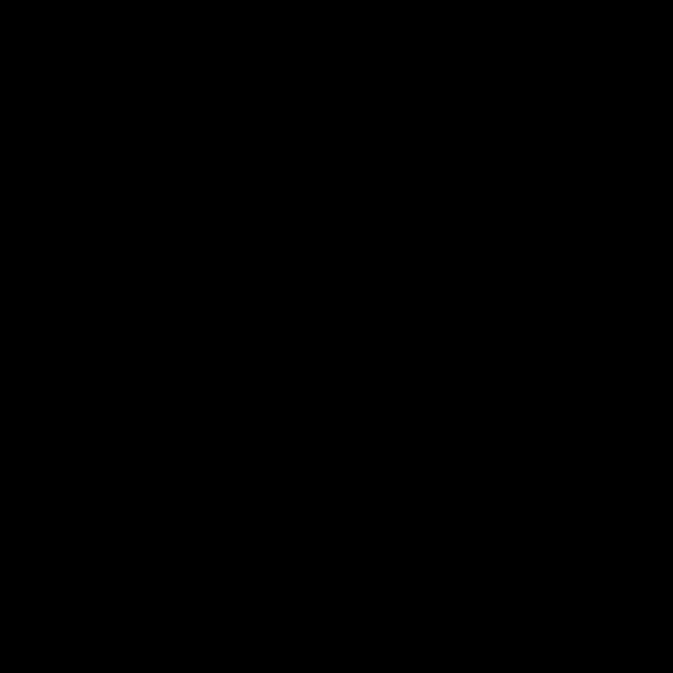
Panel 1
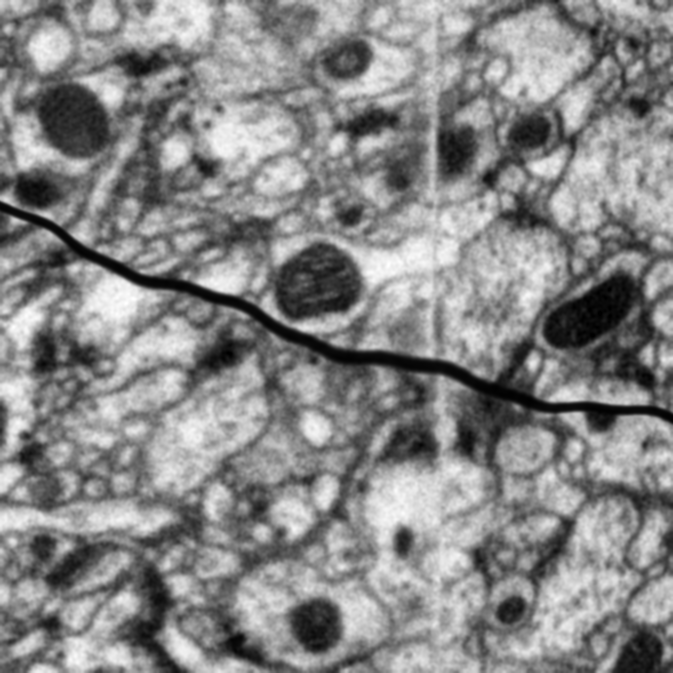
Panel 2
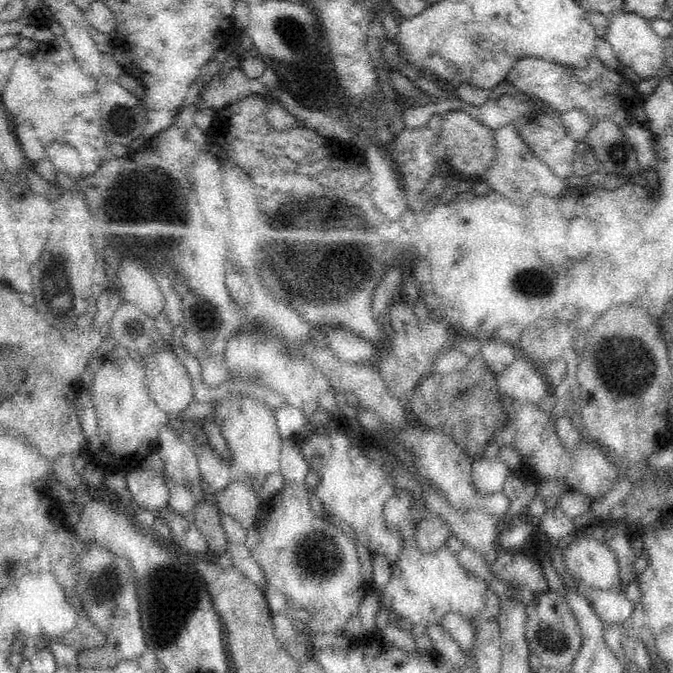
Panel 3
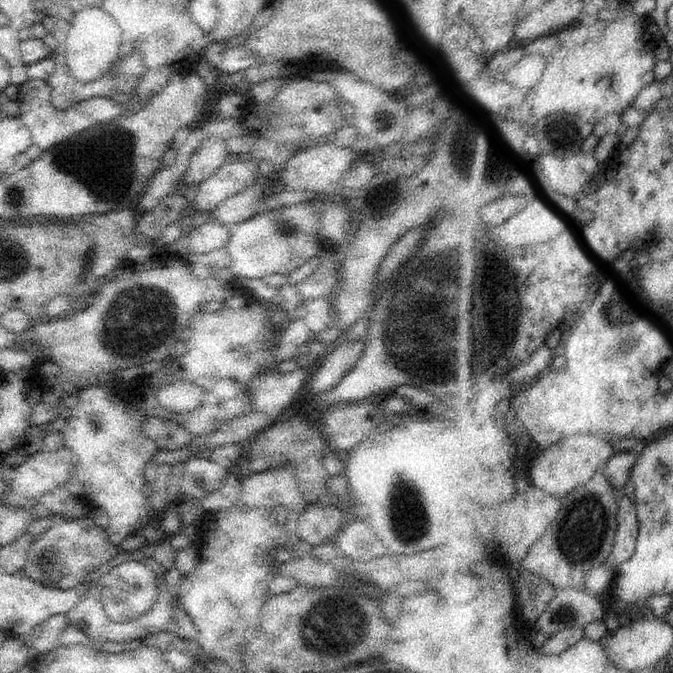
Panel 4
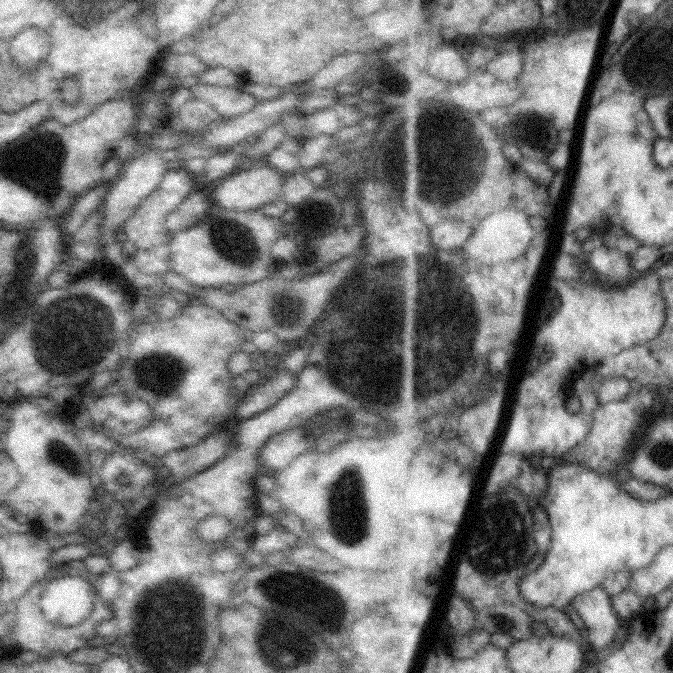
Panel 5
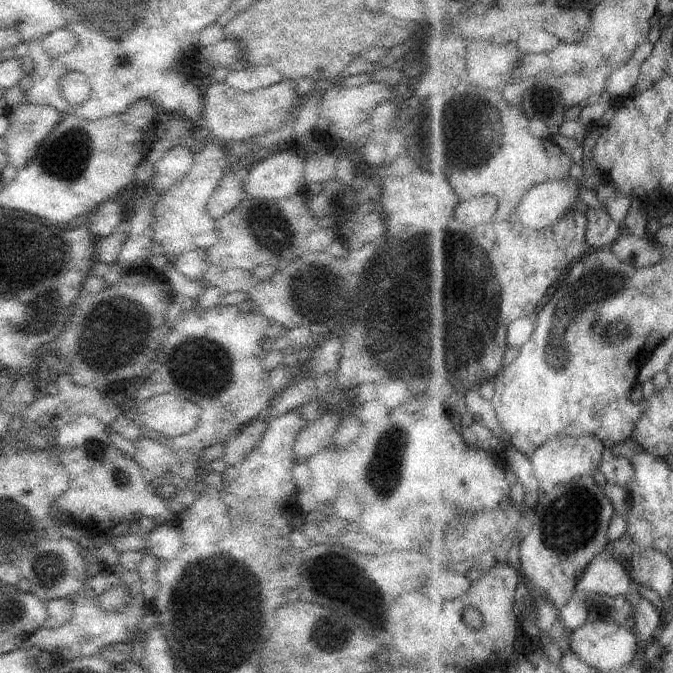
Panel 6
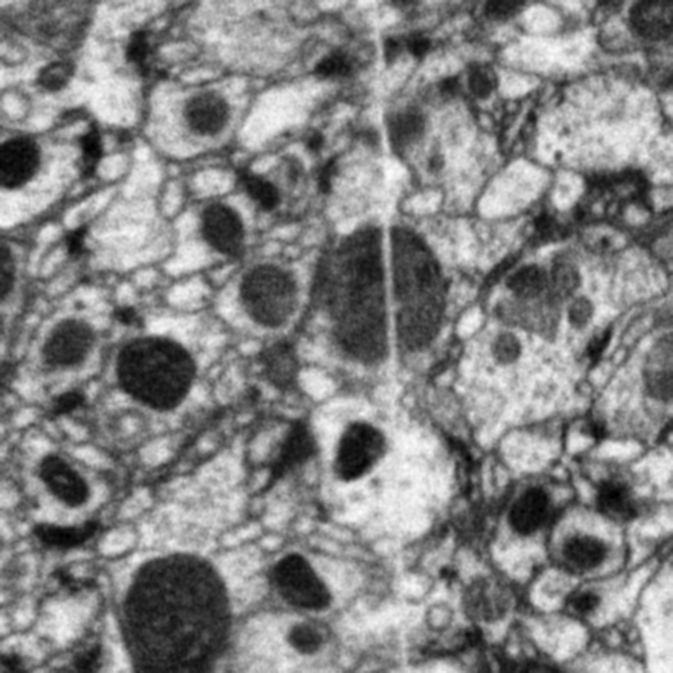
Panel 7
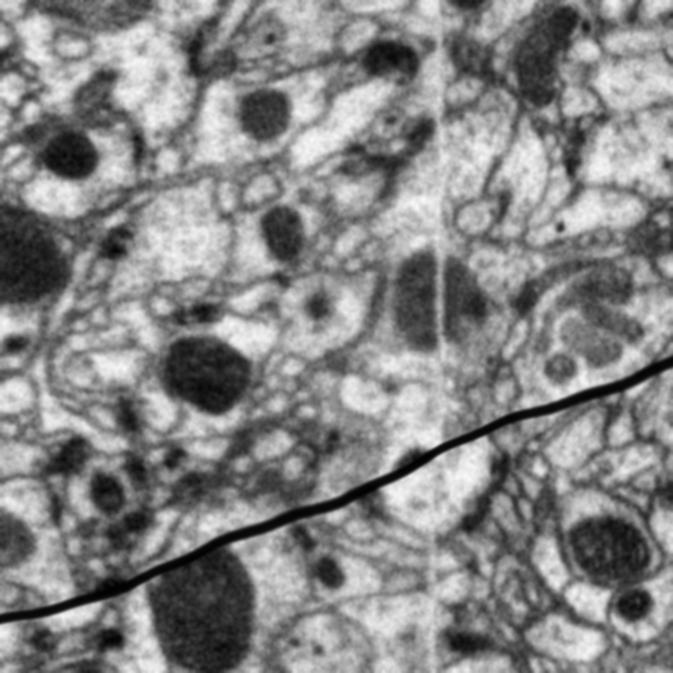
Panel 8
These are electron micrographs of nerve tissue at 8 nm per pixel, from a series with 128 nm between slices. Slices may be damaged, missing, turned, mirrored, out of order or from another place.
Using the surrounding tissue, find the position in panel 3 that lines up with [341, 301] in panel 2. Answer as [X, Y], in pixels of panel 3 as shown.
[286, 325]

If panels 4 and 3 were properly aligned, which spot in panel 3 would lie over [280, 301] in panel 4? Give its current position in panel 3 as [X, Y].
[302, 418]

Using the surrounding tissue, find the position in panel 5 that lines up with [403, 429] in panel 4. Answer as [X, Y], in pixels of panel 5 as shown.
[347, 448]

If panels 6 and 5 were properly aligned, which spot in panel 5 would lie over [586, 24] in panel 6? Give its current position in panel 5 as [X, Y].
[571, 53]

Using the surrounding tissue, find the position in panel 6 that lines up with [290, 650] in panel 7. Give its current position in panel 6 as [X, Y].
[323, 650]

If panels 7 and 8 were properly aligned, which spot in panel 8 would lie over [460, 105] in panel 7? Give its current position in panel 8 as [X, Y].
[518, 120]

